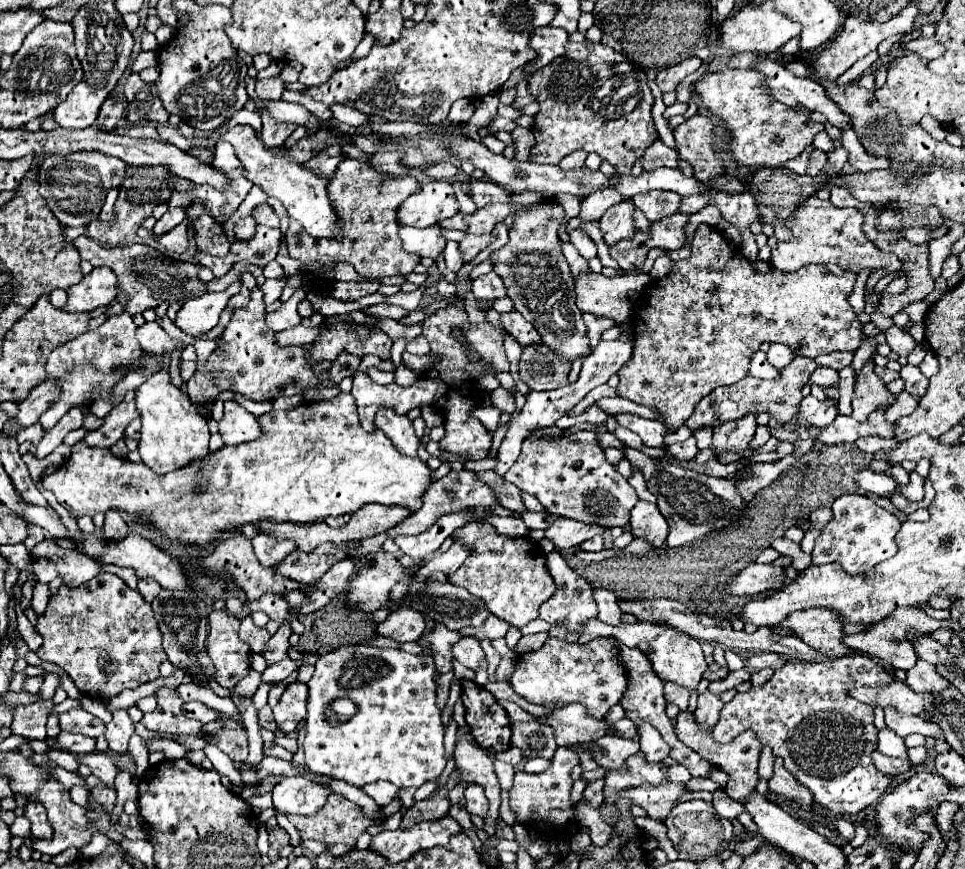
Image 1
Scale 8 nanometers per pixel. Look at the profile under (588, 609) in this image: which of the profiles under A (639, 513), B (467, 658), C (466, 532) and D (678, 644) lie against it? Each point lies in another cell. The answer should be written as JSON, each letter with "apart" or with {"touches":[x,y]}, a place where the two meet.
{"A":"apart","B":"apart","C":{"touches":[553,582]},"D":{"touches":[583,625]}}

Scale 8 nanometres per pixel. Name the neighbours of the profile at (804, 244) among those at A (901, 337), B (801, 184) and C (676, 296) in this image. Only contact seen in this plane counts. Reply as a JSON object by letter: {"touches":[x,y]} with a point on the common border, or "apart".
{"A":"apart","B":{"touches":[798,207]},"C":{"touches":[814,263]}}

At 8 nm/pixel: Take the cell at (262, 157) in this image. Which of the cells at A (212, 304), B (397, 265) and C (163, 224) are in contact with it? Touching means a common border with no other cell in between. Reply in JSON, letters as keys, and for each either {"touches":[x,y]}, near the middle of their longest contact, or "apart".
{"A":"apart","B":{"touches":[335,213]},"C":"apart"}

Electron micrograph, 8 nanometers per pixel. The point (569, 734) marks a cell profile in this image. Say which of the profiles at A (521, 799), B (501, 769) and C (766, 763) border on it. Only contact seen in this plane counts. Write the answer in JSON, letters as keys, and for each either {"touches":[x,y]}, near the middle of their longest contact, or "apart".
{"A":{"touches":[565,746]},"B":"apart","C":"apart"}

